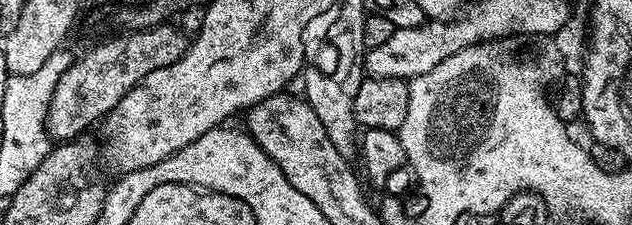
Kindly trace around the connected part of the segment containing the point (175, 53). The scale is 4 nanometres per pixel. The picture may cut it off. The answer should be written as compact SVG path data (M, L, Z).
M162 25L153 27L149 31L131 31L121 33L116 36L118 39L109 39L106 43L101 43L98 47L93 47L82 59L78 58L59 77L59 85L55 85L53 96L49 102L49 112L47 113L46 128L54 140L68 141L84 136L85 131L92 123L100 124L108 115L109 110L117 104L122 97L147 73L155 73L155 69L163 69L163 65L171 65L179 61L179 57L185 55L187 46L186 32L173 25Z

